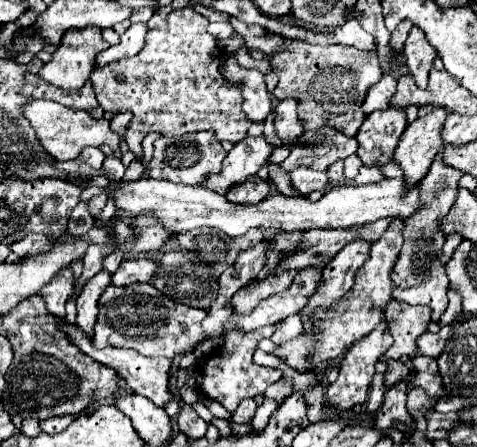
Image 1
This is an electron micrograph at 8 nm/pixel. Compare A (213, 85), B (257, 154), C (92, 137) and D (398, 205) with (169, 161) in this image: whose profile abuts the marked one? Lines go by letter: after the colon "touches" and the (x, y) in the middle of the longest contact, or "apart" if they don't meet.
A: touches (195, 131)
B: touches (215, 172)
C: apart
D: touches (174, 182)

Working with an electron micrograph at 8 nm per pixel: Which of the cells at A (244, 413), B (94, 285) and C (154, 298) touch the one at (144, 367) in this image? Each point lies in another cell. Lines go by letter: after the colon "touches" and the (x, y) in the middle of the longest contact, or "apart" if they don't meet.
A: apart
B: touches (82, 332)
C: touches (130, 350)

